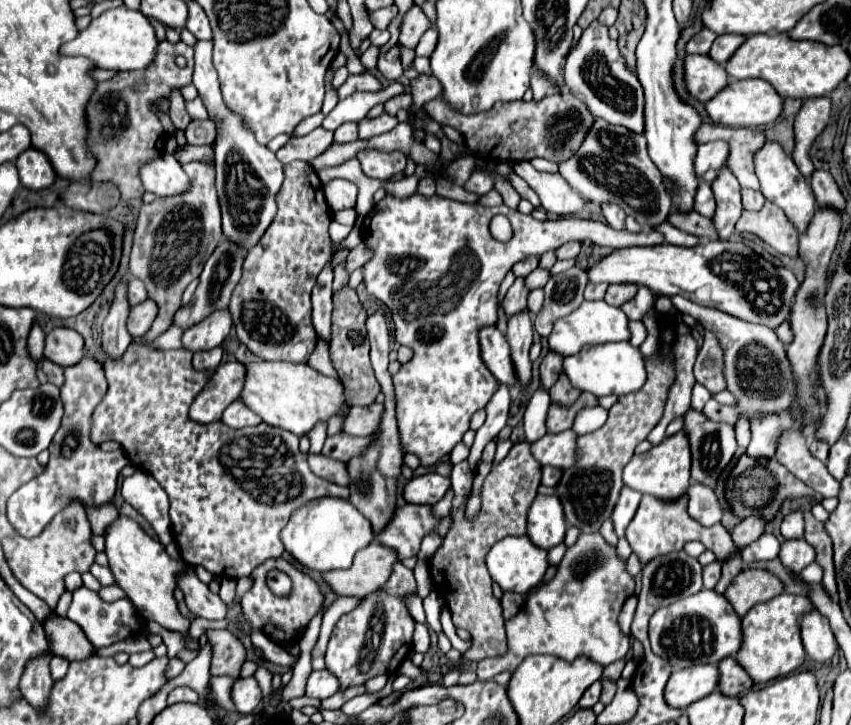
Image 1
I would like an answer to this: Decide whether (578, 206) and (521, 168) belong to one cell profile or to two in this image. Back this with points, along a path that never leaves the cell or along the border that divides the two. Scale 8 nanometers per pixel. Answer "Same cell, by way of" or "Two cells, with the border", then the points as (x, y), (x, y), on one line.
Same cell, by way of (549, 184)

